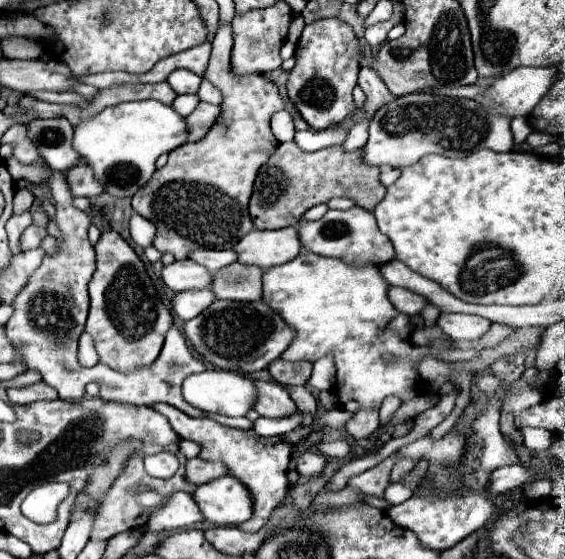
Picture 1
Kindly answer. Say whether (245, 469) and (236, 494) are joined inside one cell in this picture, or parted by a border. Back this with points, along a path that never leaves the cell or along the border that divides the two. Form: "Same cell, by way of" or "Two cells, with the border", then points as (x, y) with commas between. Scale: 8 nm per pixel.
Two cells, with the border (229, 474), (238, 478), (239, 482), (246, 485), (247, 490), (250, 492), (251, 500), (254, 502), (253, 519), (237, 526)

